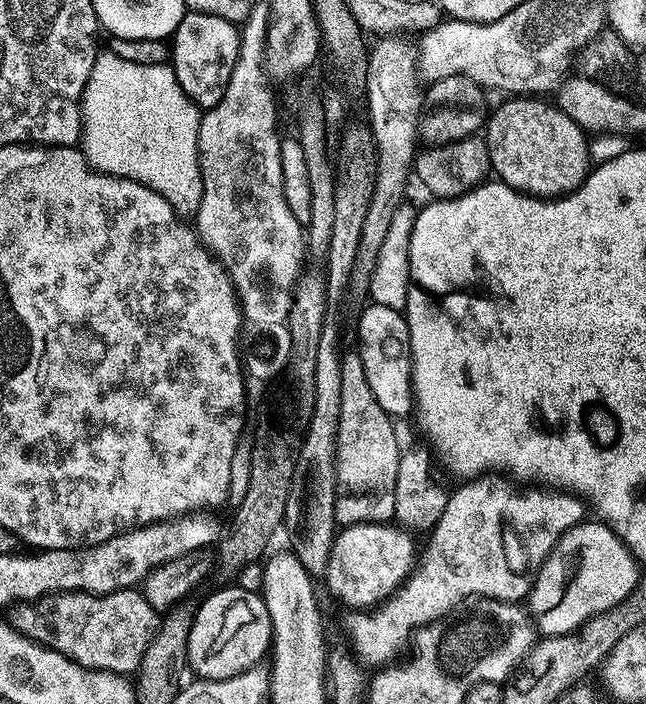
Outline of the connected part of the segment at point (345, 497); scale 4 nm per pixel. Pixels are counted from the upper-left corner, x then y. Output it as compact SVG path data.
M342 384L342 418L338 422L336 443L336 522L337 525L381 524L395 517L395 482L402 445L396 437L393 417L378 406L374 390L367 384Z

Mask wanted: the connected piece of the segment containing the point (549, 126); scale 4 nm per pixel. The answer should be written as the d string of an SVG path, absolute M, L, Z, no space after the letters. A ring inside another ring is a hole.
M508 98L505 104L500 104L491 109L490 115L486 121L486 127L483 129L482 138L488 143L488 157L492 163L491 171L493 173L497 172L499 183L508 184L515 192L525 192L528 196L539 196L541 198L555 198L558 196L566 196L568 193L573 192L575 188L580 187L584 183L585 176L588 175L590 171L590 166L588 163L588 144L582 140L584 137L583 130L572 121L567 114L563 112L560 107L557 107L555 103L550 102L547 104L547 99L544 98Z

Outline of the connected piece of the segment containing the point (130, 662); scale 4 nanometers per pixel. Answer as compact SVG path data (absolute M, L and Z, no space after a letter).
M131 588L105 596L89 592L41 596L39 600L21 603L13 612L16 613L10 616L10 623L23 636L29 636L46 648L53 648L81 668L107 670L115 674L132 674L139 669L146 646L150 646L158 629L158 614L143 591Z

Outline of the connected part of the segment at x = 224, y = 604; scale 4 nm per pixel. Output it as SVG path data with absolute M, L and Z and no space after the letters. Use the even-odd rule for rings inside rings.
M237 586L220 588L212 592L200 604L200 609L195 609L192 618L192 629L188 639L187 667L193 668L197 677L206 680L221 680L222 678L234 678L243 672L249 672L257 667L260 660L269 655L272 646L272 623L270 614L266 610L266 602L260 592L251 592Z

